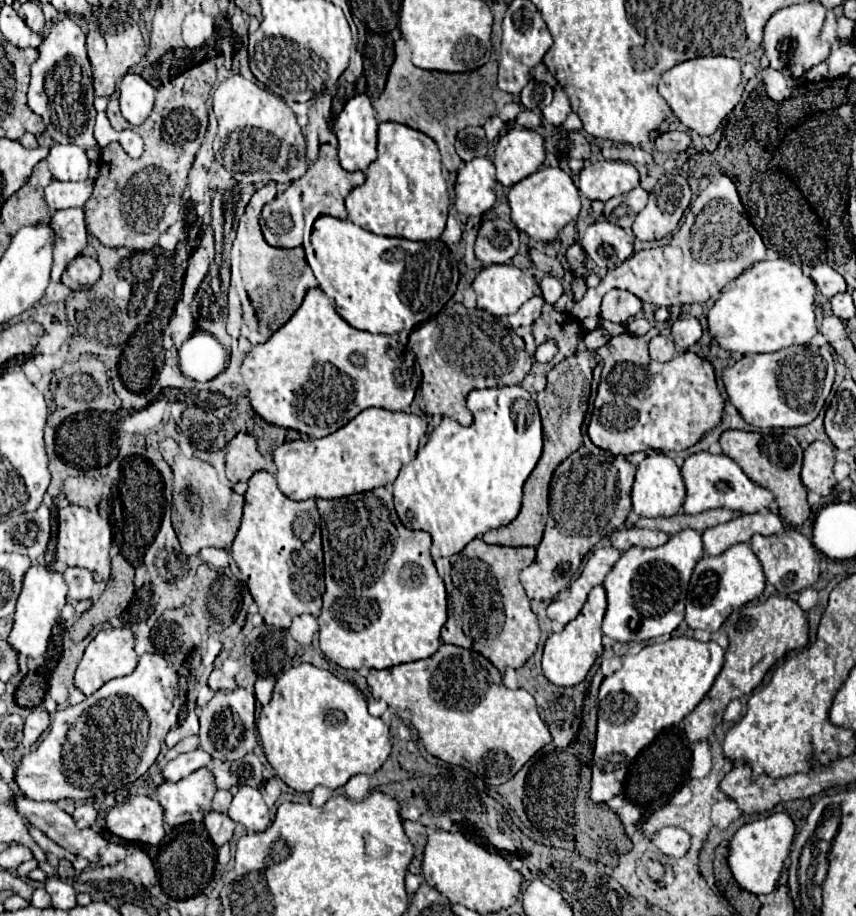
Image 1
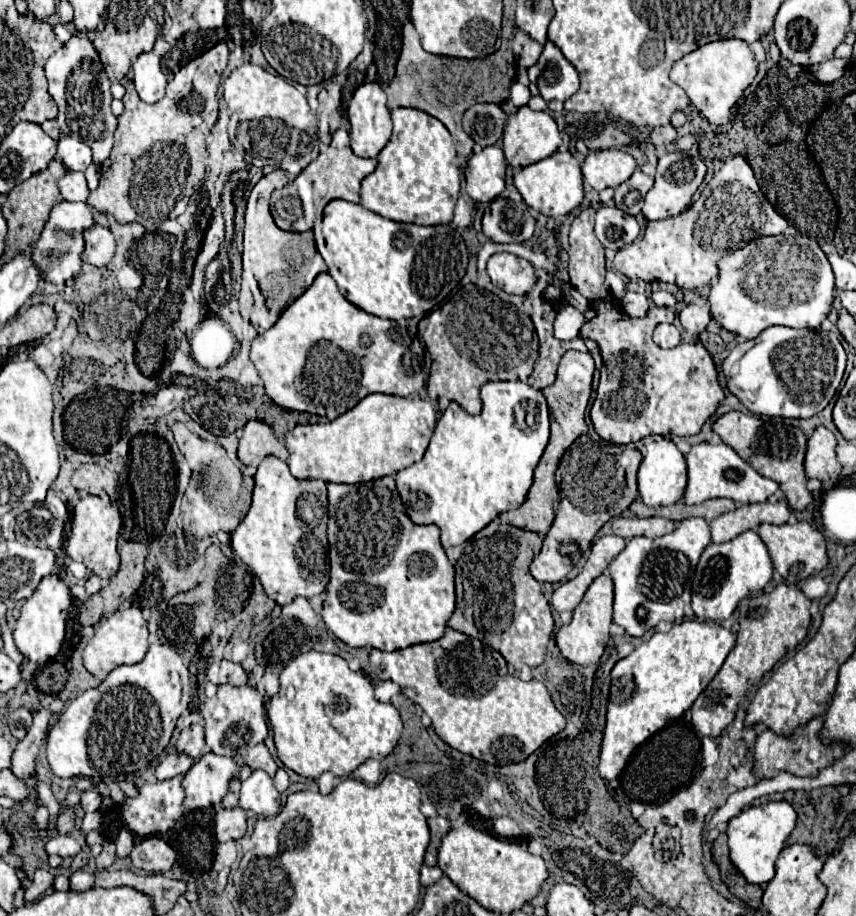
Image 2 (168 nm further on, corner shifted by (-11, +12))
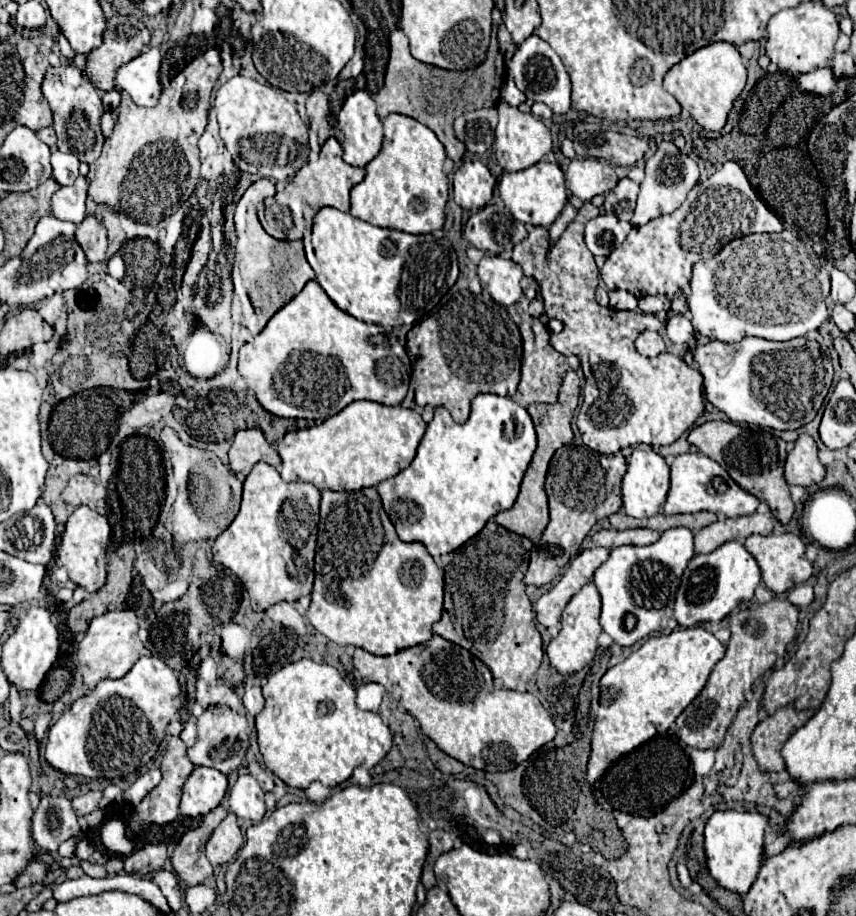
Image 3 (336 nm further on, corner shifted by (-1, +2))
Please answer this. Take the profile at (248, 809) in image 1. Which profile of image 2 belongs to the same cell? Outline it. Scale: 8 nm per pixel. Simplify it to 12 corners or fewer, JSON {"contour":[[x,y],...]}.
{"contour":[[263,770],[241,782],[239,806],[261,816],[281,810],[279,792]]}

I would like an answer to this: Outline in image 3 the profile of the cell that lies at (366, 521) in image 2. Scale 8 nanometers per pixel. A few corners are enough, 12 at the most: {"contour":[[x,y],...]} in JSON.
{"contour":[[375,488],[323,490],[309,622],[389,656],[441,620],[444,572]]}

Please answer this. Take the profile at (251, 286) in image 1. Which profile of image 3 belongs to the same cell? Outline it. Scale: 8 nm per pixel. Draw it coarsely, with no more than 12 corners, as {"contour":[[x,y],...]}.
{"contour":[[261,178],[234,211],[233,322],[259,334],[315,272],[303,240],[265,234]]}

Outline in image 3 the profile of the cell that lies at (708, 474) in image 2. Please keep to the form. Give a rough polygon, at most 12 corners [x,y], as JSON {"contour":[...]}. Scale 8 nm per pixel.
{"contour":[[705,454],[671,466],[665,514],[747,516],[761,500]]}

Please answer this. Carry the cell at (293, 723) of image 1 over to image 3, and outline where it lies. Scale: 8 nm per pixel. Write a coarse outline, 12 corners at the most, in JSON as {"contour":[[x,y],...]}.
{"contour":[[333,666],[263,686],[259,750],[305,790],[385,758],[393,736]]}

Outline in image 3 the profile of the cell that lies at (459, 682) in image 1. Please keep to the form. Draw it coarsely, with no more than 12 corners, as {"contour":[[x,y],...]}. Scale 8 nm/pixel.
{"contour":[[441,636],[353,666],[439,750],[513,770],[555,738],[535,694]]}

